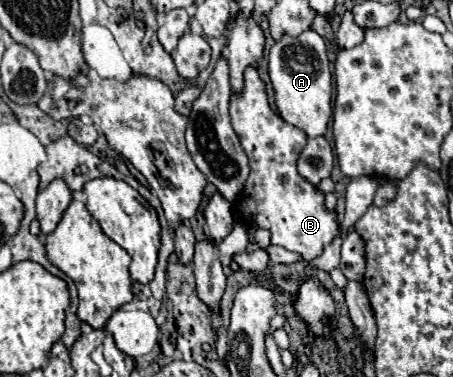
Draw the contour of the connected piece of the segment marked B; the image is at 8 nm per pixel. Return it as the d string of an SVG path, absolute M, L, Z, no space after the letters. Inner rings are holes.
M256 67L244 71L242 93L230 95L230 117L250 165L248 181L232 205L234 217L248 227L256 225L258 229L268 229L272 245L296 251L306 261L320 257L324 247L340 235L338 213L326 209L320 187L298 173L296 161L308 137L302 129L286 123L276 111L272 111L266 85Z

